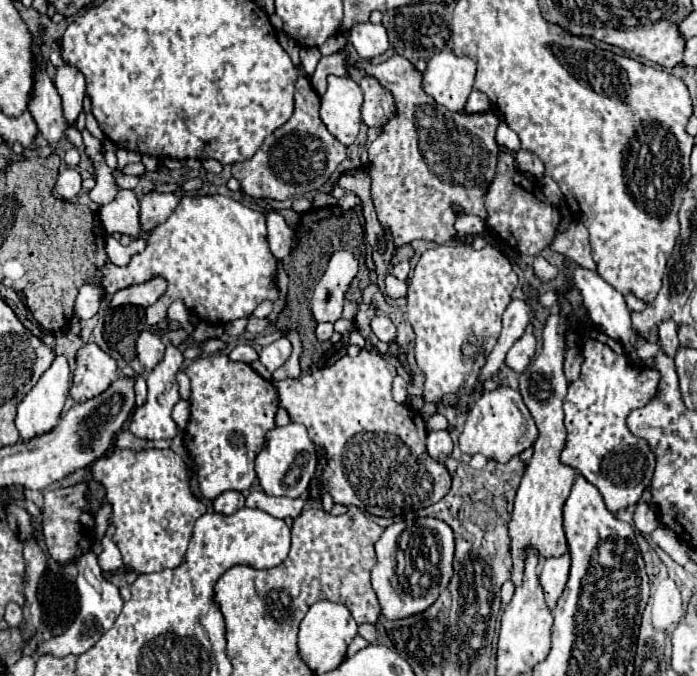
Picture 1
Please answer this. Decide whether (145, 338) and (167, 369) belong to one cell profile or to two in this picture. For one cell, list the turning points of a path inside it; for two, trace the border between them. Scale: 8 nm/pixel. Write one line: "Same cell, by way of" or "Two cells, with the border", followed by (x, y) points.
Two cells, with the border (146, 376), (149, 373), (151, 373), (151, 371), (153, 371), (153, 369), (164, 359), (164, 352), (166, 346)

